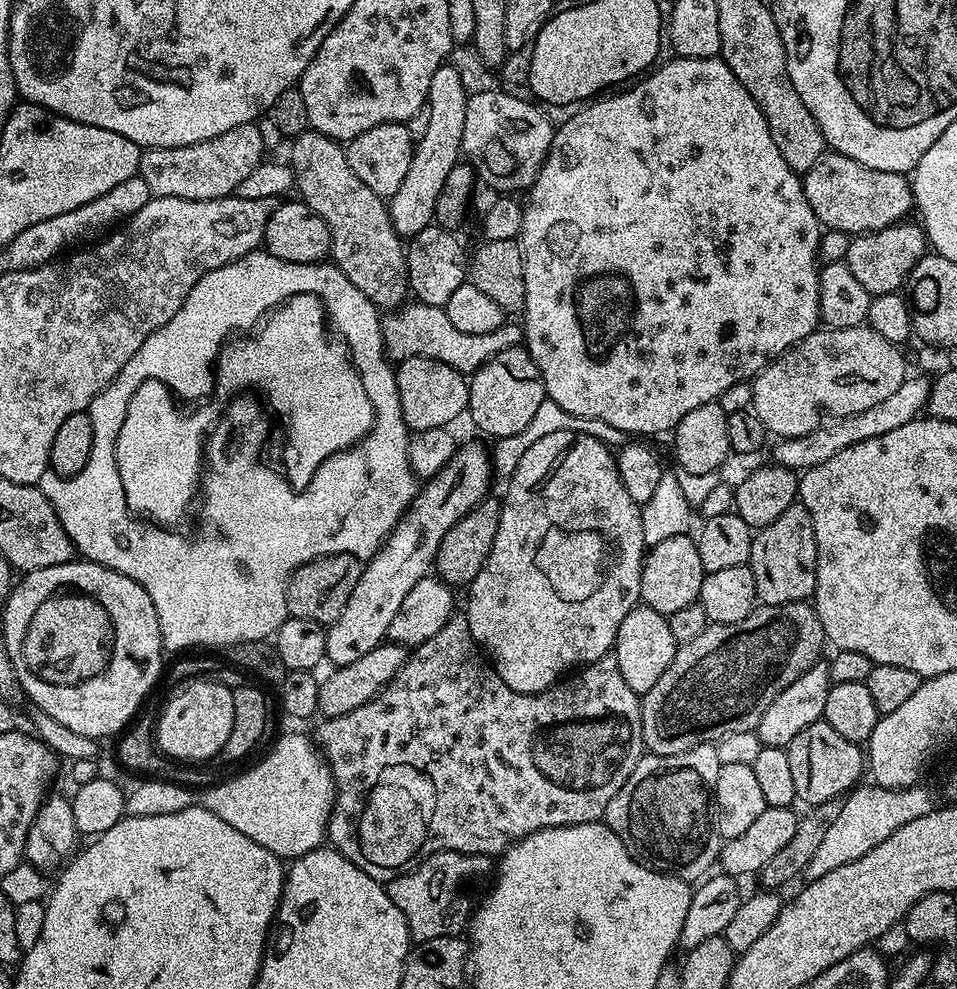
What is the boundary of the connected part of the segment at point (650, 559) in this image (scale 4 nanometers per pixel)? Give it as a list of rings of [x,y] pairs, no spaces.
[[[661,535],[661,540],[647,549],[644,558],[640,579],[641,601],[650,610],[658,610],[658,614],[668,617],[674,614],[674,610],[682,610],[699,601],[705,575],[702,558],[698,558],[698,546],[691,535]]]

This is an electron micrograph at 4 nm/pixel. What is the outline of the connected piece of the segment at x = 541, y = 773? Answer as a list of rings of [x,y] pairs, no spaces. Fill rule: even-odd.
[[[453,614],[446,622],[446,626],[442,626],[442,630],[438,630],[438,634],[434,634],[434,638],[415,645],[415,647],[411,649],[408,661],[404,663],[402,670],[398,670],[398,674],[394,679],[392,679],[374,699],[366,702],[362,706],[358,706],[358,710],[350,710],[350,714],[327,717],[327,719],[323,721],[324,725],[317,730],[316,736],[314,735],[315,743],[318,745],[319,751],[324,757],[328,769],[332,771],[332,781],[336,784],[336,800],[332,804],[332,813],[328,819],[328,831],[326,833],[327,843],[335,848],[337,852],[344,855],[350,862],[354,862],[354,866],[358,866],[366,874],[370,874],[370,878],[387,882],[396,876],[401,876],[403,872],[408,872],[410,869],[415,868],[416,865],[422,863],[426,858],[430,858],[435,852],[467,852],[470,856],[495,857],[497,854],[503,854],[503,852],[505,852],[510,845],[515,844],[516,841],[526,838],[530,834],[534,834],[543,828],[574,826],[575,824],[595,824],[603,821],[606,806],[610,806],[610,798],[614,798],[614,794],[618,794],[618,790],[622,790],[626,778],[630,778],[634,766],[638,766],[641,756],[645,755],[646,752],[644,735],[640,733],[642,730],[640,701],[641,697],[637,692],[630,690],[630,686],[626,686],[626,682],[622,679],[622,670],[618,670],[618,662],[616,661],[615,655],[612,654],[604,656],[601,660],[595,660],[593,664],[581,667],[575,674],[561,679],[545,692],[515,692],[514,690],[510,690],[510,686],[506,686],[506,682],[502,682],[502,678],[496,673],[495,668],[493,668],[491,663],[482,655],[476,639],[470,634],[467,615]]]

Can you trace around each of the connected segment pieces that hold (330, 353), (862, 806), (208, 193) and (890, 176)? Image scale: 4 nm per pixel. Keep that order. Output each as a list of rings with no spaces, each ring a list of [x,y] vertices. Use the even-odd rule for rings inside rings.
[[[303,292],[273,308],[251,334],[243,338],[229,339],[220,349],[220,355],[214,365],[214,388],[217,393],[240,394],[245,390],[254,390],[250,388],[257,388],[268,395],[267,407],[272,412],[276,411],[284,423],[282,472],[288,483],[297,490],[303,490],[311,482],[318,466],[322,466],[339,452],[348,451],[353,444],[359,444],[364,435],[372,429],[374,419],[366,386],[362,386],[360,375],[352,367],[349,357],[342,351],[339,343],[336,345],[328,337],[328,332],[330,333],[330,324],[326,319],[324,301],[314,294]]]
[[[923,786],[864,787],[857,787],[847,793],[846,799],[840,805],[838,818],[834,818],[834,826],[830,826],[822,846],[818,846],[814,858],[810,858],[806,869],[808,880],[822,878],[822,874],[830,870],[838,870],[838,866],[846,866],[846,862],[854,862],[854,858],[862,858],[862,854],[874,850],[878,842],[886,842],[886,838],[890,838],[890,834],[894,834],[898,826],[906,826],[906,822],[914,822],[914,818],[922,818],[922,814],[931,812],[934,807],[931,794],[922,788]]]
[[[255,123],[234,126],[226,134],[218,134],[209,140],[173,148],[145,148],[140,153],[140,171],[138,175],[150,186],[153,196],[162,198],[186,198],[193,200],[214,200],[235,193],[236,188],[265,159],[266,145],[259,127]]]
[[[825,151],[820,160],[803,173],[802,179],[810,210],[814,210],[825,229],[833,232],[877,232],[901,223],[907,217],[904,215],[914,208],[912,186],[907,175],[862,166],[841,152]]]

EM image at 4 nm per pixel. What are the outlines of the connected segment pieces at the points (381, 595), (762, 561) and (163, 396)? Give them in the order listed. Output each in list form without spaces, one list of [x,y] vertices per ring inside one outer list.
[[[461,443],[456,449],[454,458],[428,484],[419,489],[412,505],[404,511],[394,530],[384,539],[380,549],[371,560],[364,564],[362,578],[358,586],[350,593],[350,602],[342,610],[342,618],[327,625],[326,650],[324,651],[329,665],[341,668],[350,666],[358,658],[366,658],[370,650],[385,643],[390,622],[398,614],[406,594],[422,579],[429,575],[436,559],[436,551],[446,538],[446,530],[458,522],[471,508],[477,508],[489,495],[488,487],[494,477],[494,465],[490,459],[489,449],[480,444]]]
[[[790,505],[774,522],[759,529],[752,537],[747,565],[754,574],[756,599],[760,604],[789,604],[807,601],[816,590],[816,543],[814,522],[804,505]]]
[[[144,380],[134,398],[126,406],[126,418],[122,418],[122,430],[118,430],[116,439],[116,465],[122,478],[124,497],[128,511],[140,518],[147,518],[160,526],[176,526],[176,523],[188,512],[192,499],[197,499],[198,489],[202,484],[202,461],[206,433],[210,428],[208,412],[200,408],[189,416],[180,413],[181,405],[177,397],[162,382]]]

